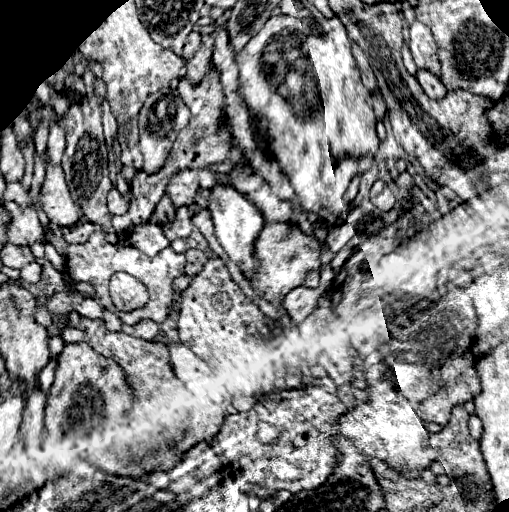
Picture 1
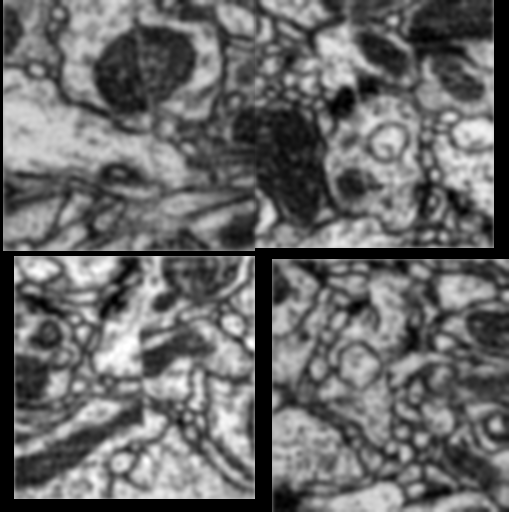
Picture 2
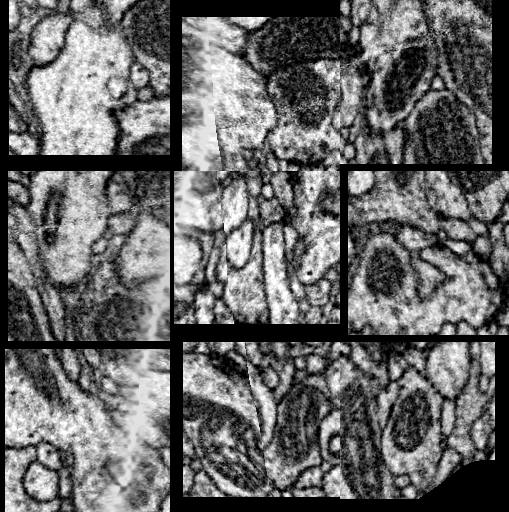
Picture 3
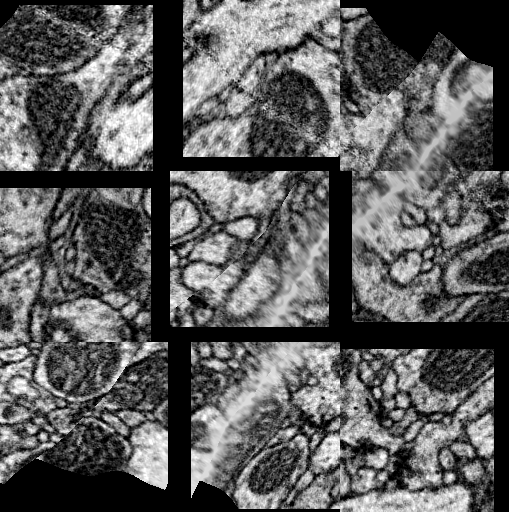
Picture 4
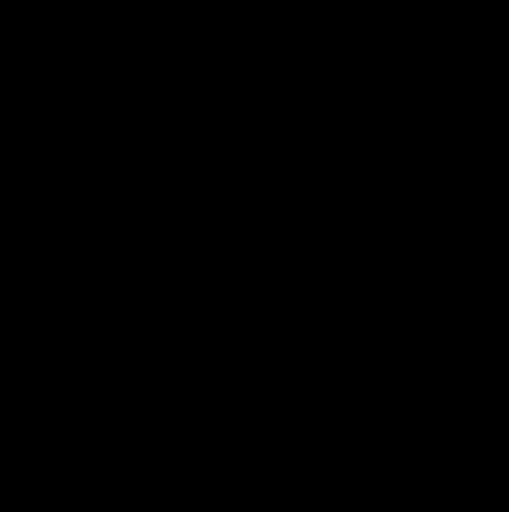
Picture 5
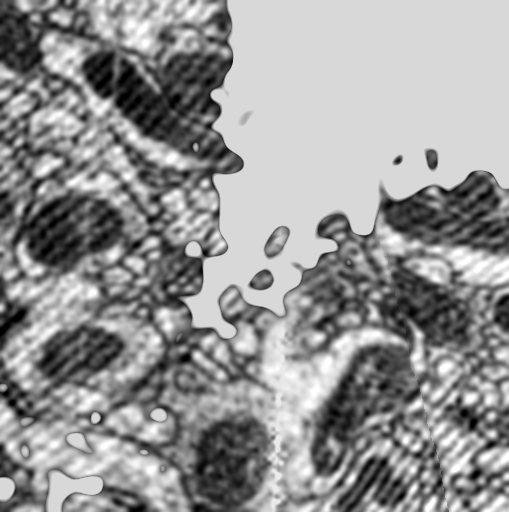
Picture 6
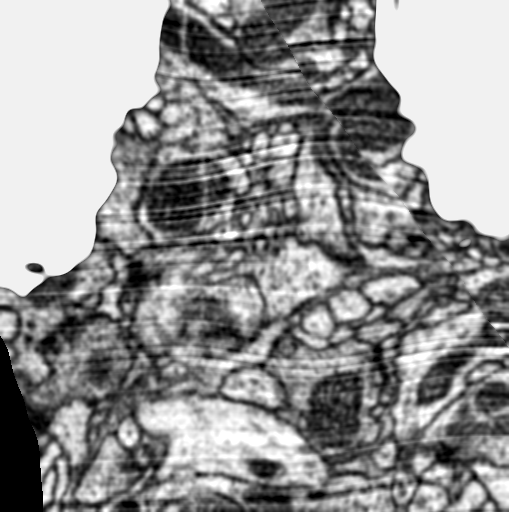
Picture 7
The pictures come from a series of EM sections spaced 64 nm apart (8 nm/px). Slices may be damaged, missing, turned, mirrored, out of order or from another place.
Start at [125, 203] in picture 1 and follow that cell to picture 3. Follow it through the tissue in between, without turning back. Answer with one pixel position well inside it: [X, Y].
[396, 365]

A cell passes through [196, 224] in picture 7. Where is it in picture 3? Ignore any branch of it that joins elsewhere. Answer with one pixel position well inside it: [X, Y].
[304, 95]

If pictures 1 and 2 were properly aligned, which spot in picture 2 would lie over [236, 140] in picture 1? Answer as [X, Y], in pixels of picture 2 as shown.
[450, 475]

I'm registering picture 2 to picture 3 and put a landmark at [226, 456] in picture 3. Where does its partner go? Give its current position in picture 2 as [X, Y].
[211, 274]

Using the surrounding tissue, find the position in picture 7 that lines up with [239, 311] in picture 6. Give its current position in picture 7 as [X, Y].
[341, 279]

